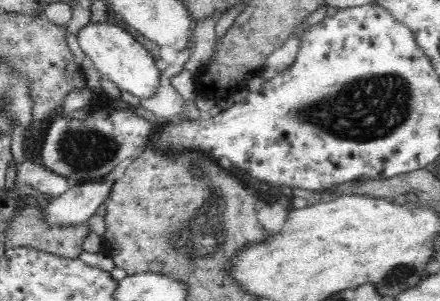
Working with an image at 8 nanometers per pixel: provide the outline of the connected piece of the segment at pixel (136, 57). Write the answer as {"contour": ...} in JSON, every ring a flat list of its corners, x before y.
{"contour":[[87,23,77,36,82,51,93,61,99,73,117,84,119,90,131,92,142,100,155,96,160,88,162,71,157,69,153,55,149,53,124,27,113,23]]}

